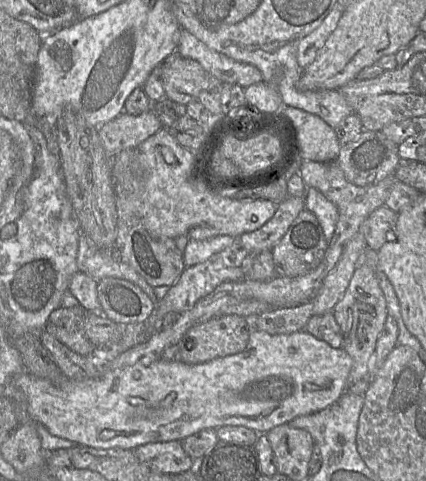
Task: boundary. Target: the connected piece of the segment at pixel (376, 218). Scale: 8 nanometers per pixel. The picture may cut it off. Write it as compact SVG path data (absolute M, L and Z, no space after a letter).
M383 205L375 209L361 223L359 231L364 235L367 246L378 251L386 242L386 234L393 230L395 234L398 213Z

